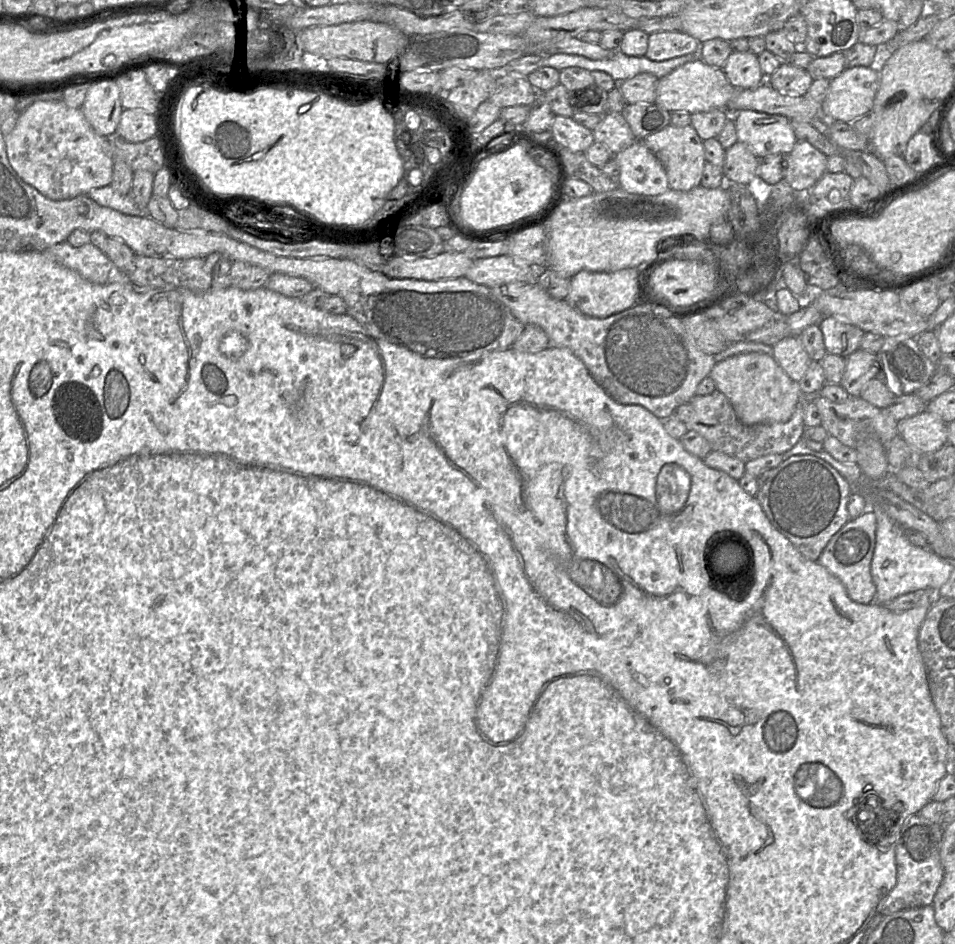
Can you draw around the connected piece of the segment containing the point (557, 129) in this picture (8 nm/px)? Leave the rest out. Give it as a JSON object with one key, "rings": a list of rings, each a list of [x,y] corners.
{"rings":[[[555,116],[550,130],[556,145],[572,152],[585,152],[595,142],[593,131],[580,125],[572,117]]]}

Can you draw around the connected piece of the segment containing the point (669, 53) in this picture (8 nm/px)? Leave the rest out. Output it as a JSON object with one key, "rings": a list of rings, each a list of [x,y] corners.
{"rings":[[[662,31],[649,34],[645,56],[664,61],[688,54],[698,54],[700,42],[682,31]]]}

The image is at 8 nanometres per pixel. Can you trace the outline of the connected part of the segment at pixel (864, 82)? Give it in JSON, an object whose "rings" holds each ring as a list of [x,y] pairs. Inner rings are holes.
{"rings":[[[847,67],[830,80],[828,93],[822,102],[822,113],[826,120],[851,123],[869,113],[878,89],[877,67]]]}

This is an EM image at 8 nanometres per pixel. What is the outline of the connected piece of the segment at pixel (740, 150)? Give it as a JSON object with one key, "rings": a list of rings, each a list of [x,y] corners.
{"rings":[[[737,141],[726,149],[722,172],[726,184],[748,185],[756,176],[759,158],[744,143]]]}

